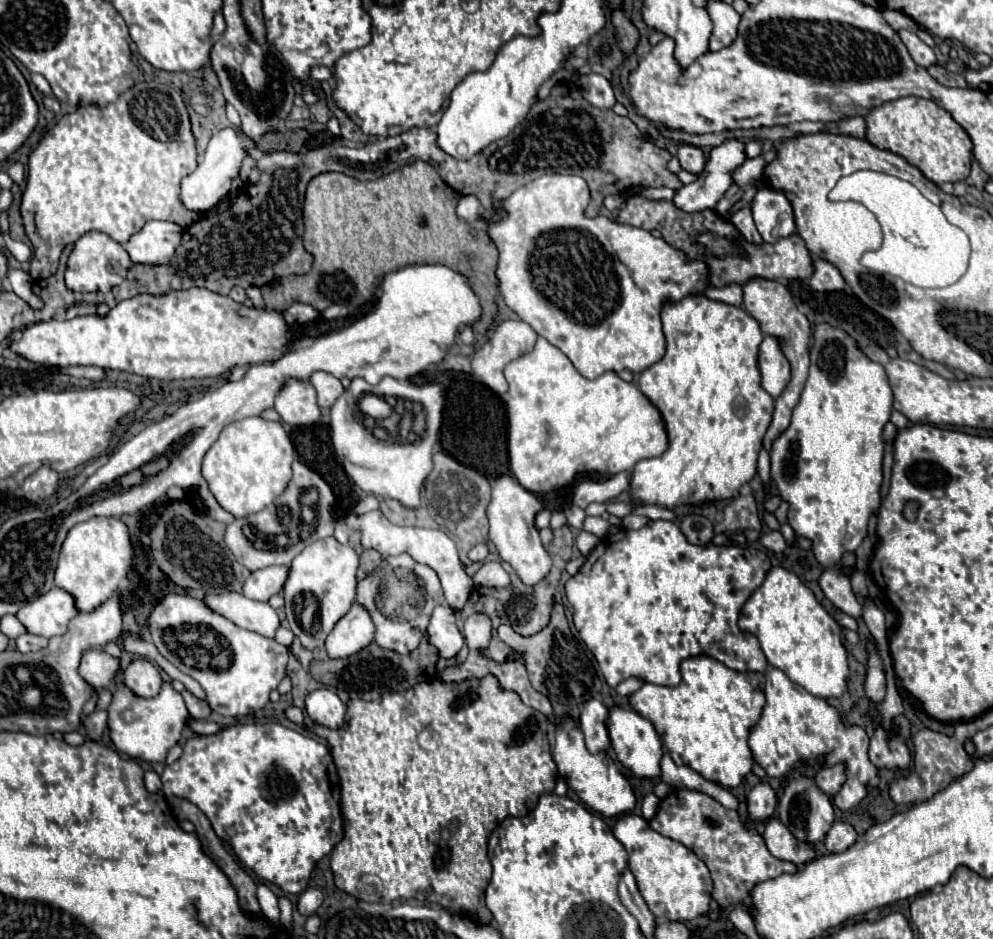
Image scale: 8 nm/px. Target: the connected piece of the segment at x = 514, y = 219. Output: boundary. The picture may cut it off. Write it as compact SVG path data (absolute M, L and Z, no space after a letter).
M557 173L543 175L535 181L519 187L507 199L493 201L493 211L495 213L493 215L481 215L481 221L485 223L485 231L491 239L491 243L495 243L495 247L499 251L499 265L497 265L499 293L503 297L503 301L507 303L507 307L513 309L519 315L521 321L529 323L537 331L537 335L545 337L549 343L559 347L583 377L597 379L605 371L621 373L623 369L629 369L633 373L641 373L649 365L653 365L653 361L659 361L665 355L665 335L661 331L661 317L659 317L661 305L665 301L679 301L679 299L683 299L691 293L699 293L699 291L707 289L709 287L709 267L699 259L689 259L683 251L671 247L661 237L653 237L645 229L639 229L639 227L633 227L633 225L623 225L623 223L611 221L607 217L593 217L593 219L585 217L587 205L589 205L587 181L577 177L577 175L557 175Z

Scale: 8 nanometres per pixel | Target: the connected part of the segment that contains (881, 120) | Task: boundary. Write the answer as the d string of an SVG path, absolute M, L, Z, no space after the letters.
M901 97L873 109L865 117L865 123L865 139L869 143L903 157L935 185L957 183L969 175L973 143L969 135L961 129L961 125L957 125L953 117L949 117L949 113L933 101L919 97Z

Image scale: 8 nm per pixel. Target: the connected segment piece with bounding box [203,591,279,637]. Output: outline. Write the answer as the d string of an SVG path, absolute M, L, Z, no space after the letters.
M231 591L221 595L205 595L203 601L213 613L223 615L235 625L261 633L265 637L273 637L275 629L279 627L277 611L269 603L247 599L241 593Z

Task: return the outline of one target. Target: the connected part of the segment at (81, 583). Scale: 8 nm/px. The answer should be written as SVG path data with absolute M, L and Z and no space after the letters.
M91 517L69 529L55 569L55 585L73 593L79 611L101 605L109 593L117 593L119 583L132 571L134 551L127 525L117 517Z

